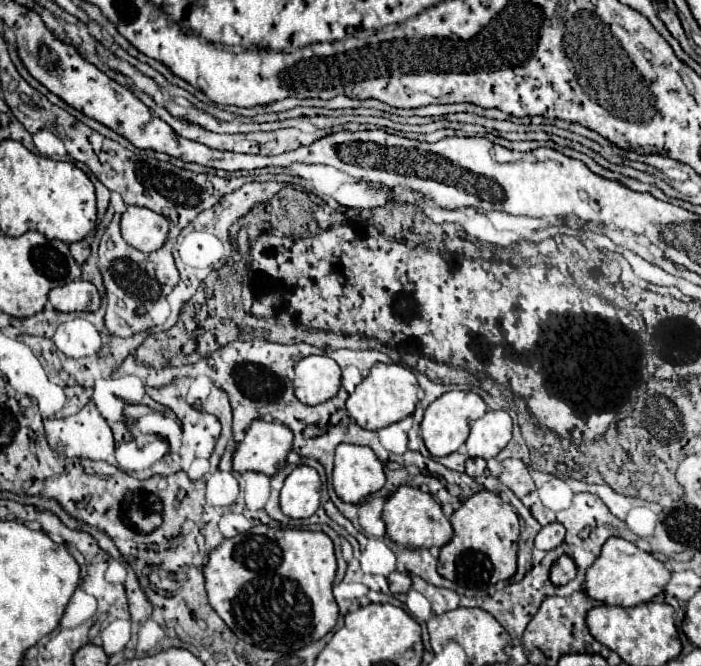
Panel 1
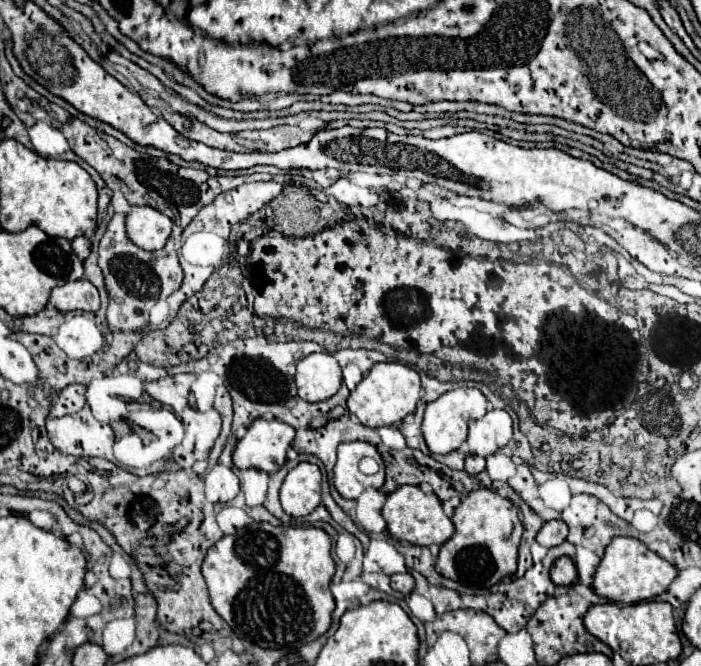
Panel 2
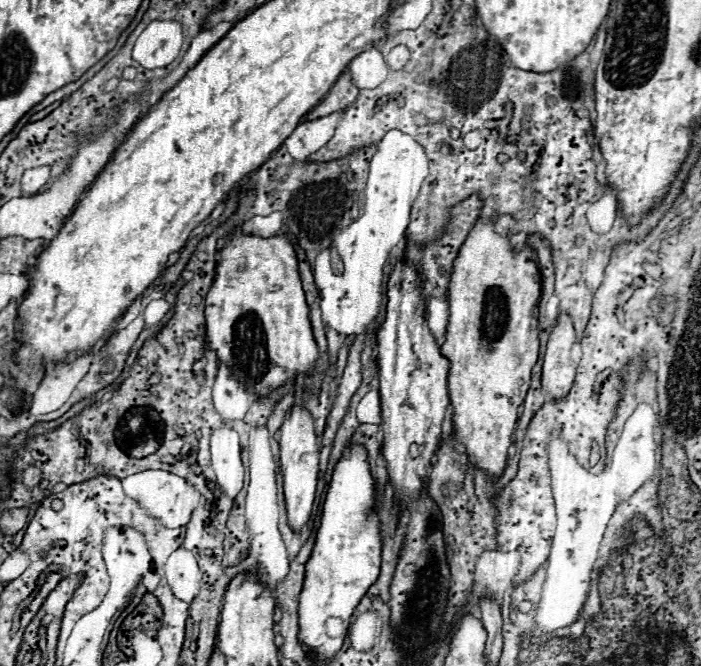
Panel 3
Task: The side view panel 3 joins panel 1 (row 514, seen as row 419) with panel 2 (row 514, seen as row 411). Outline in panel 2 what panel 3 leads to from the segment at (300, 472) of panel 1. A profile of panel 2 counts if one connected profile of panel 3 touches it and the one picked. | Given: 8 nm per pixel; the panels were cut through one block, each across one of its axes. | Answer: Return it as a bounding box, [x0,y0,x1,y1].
[280,462,322,518]

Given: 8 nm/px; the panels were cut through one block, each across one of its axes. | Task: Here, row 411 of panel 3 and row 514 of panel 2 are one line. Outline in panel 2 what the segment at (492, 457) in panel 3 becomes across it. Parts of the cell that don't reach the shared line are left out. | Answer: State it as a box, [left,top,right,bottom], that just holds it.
[436,488,524,588]

